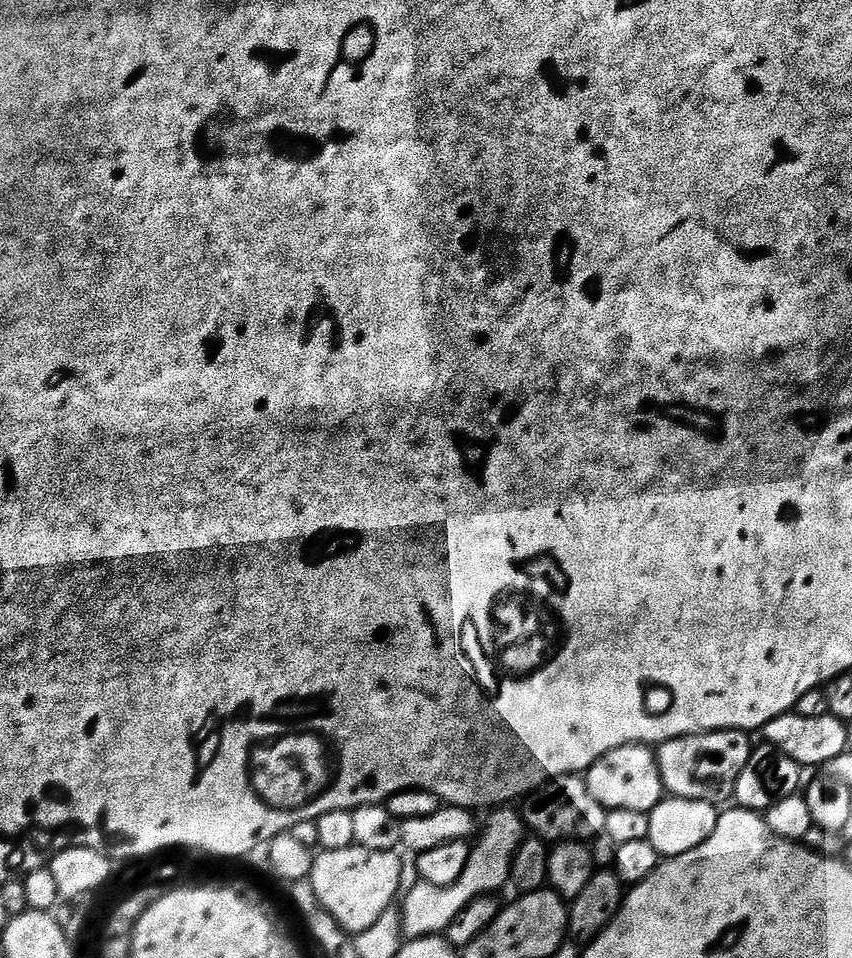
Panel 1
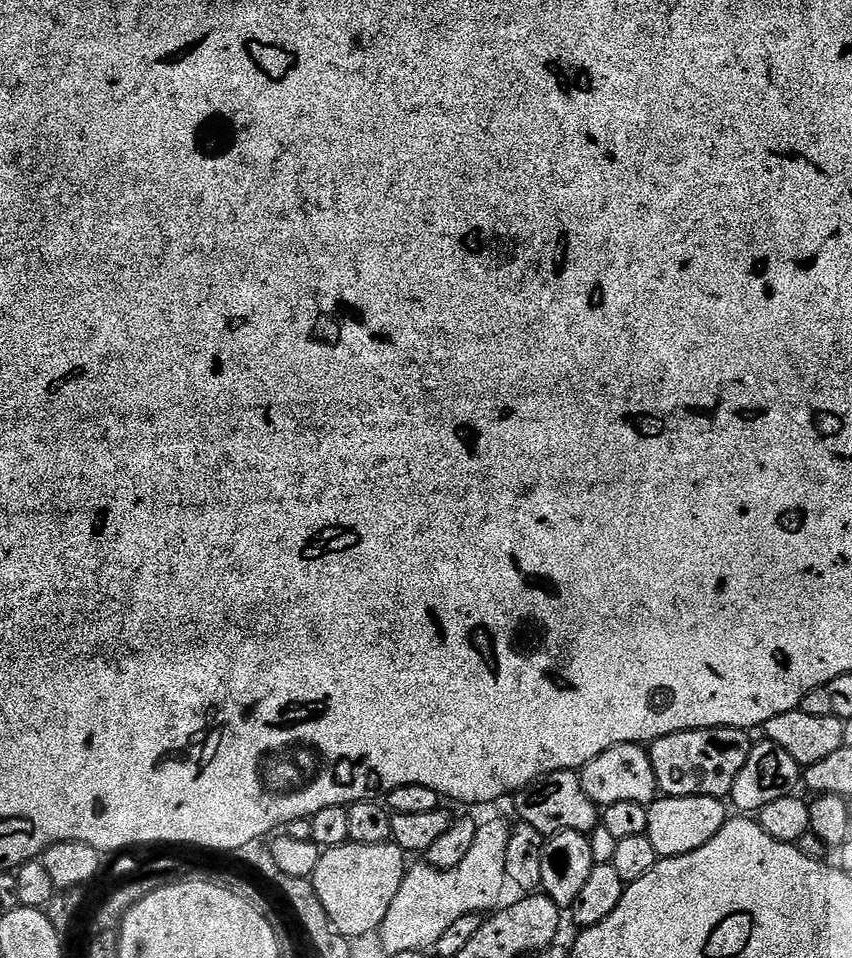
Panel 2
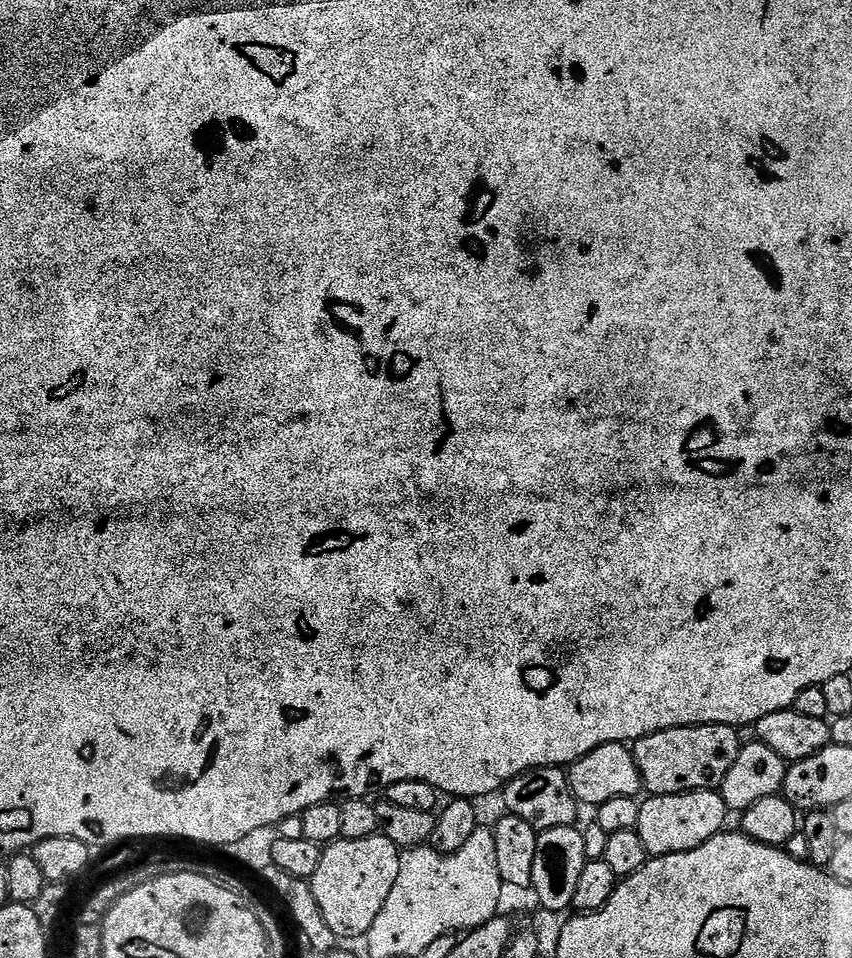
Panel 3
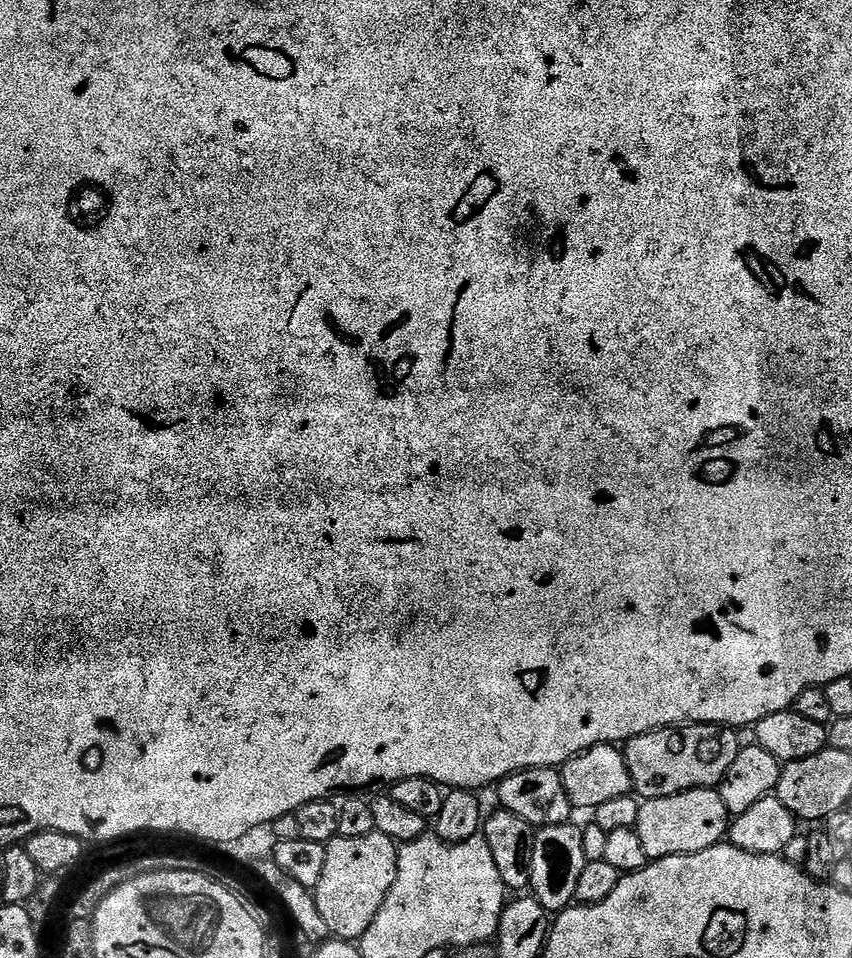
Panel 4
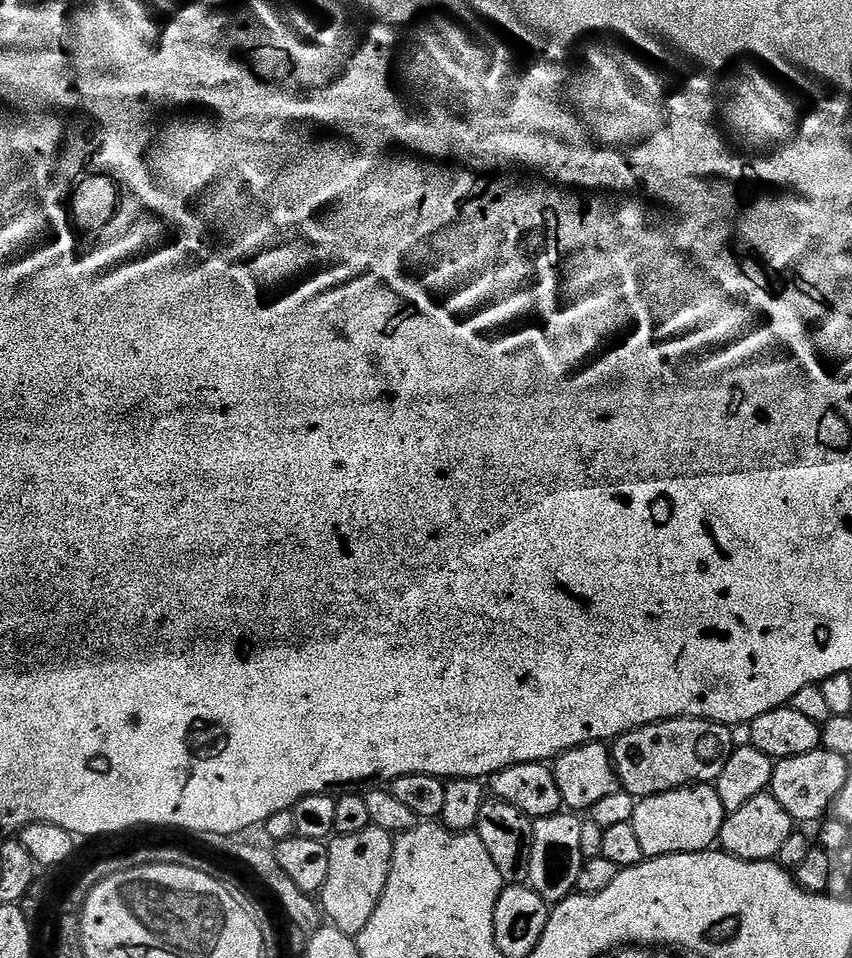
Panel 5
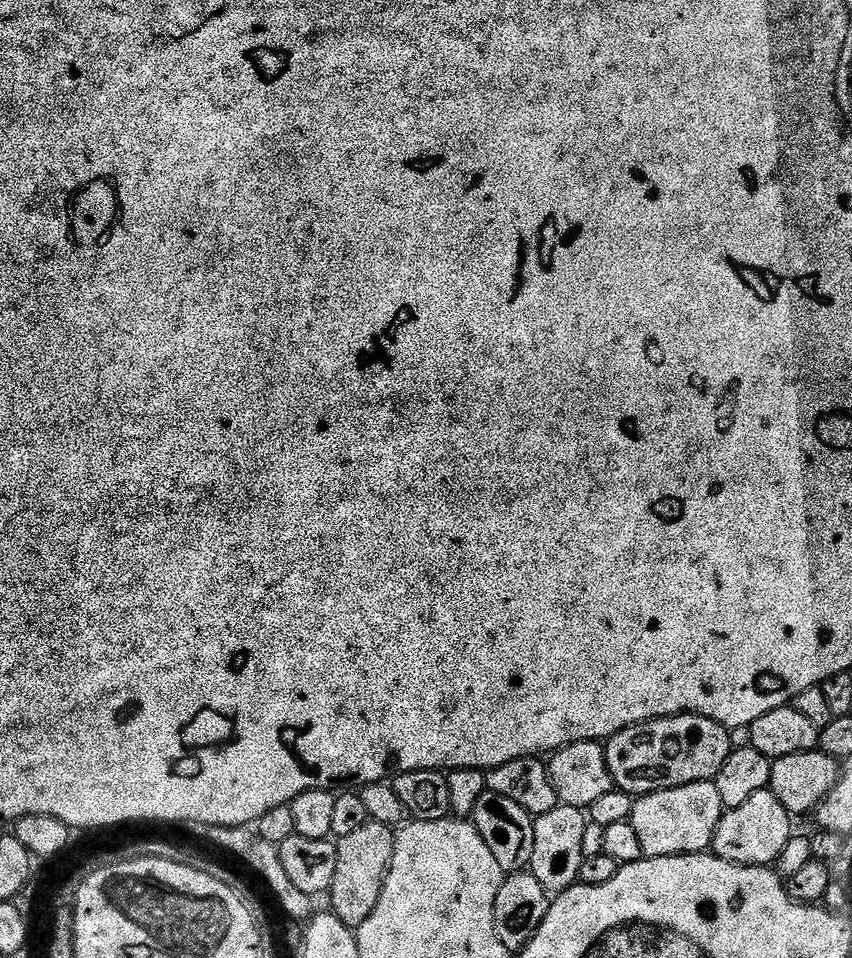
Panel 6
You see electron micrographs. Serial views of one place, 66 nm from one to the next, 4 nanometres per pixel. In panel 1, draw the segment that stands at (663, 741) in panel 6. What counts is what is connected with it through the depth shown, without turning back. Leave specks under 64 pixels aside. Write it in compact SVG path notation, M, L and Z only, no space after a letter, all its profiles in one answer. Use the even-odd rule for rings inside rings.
M723 728L720 732L683 736L659 745L655 753L665 793L669 797L701 800L717 806L727 805L735 797L742 769L745 768L746 762L750 762L750 754L754 747L752 739L749 733Z

